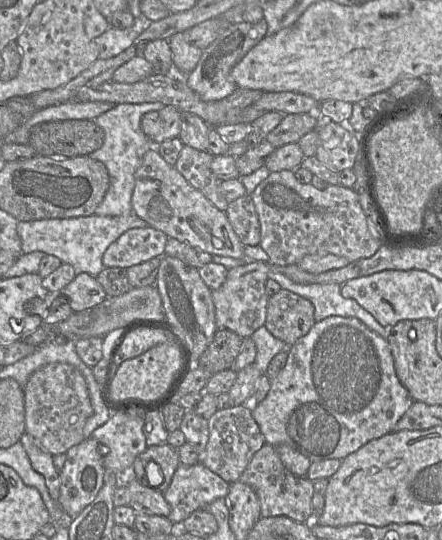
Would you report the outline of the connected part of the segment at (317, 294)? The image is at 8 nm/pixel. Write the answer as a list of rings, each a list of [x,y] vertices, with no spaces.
[[[274,271],[268,273],[268,278],[276,281],[282,289],[286,289],[308,299],[314,306],[315,322],[321,321],[329,316],[355,317],[387,340],[390,327],[383,327],[379,324],[355,300],[344,298],[340,293],[340,284],[299,284],[284,274]]]

